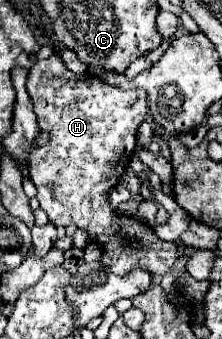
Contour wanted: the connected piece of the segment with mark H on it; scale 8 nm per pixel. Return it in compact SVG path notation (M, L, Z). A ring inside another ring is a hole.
M53 52L47 60L39 60L27 76L27 92L33 100L33 108L37 114L37 122L41 130L47 130L53 134L53 140L47 146L39 146L33 150L33 156L29 158L29 174L37 188L37 200L41 204L41 210L47 212L49 220L55 226L69 226L75 224L81 230L89 232L89 238L99 246L103 252L101 264L105 264L113 274L125 278L133 270L145 270L151 276L165 276L171 272L175 262L179 260L179 246L175 242L161 240L153 226L149 226L143 220L137 220L133 216L123 216L113 212L109 204L111 188L119 183L125 168L129 162L129 156L133 156L133 148L137 144L137 126L145 120L147 114L147 94L145 90L121 90L117 86L111 86L103 82L97 76L91 74L73 74L65 62L61 60L61 52ZM137 232L141 232L147 240L139 240ZM123 240L125 244L117 244Z

